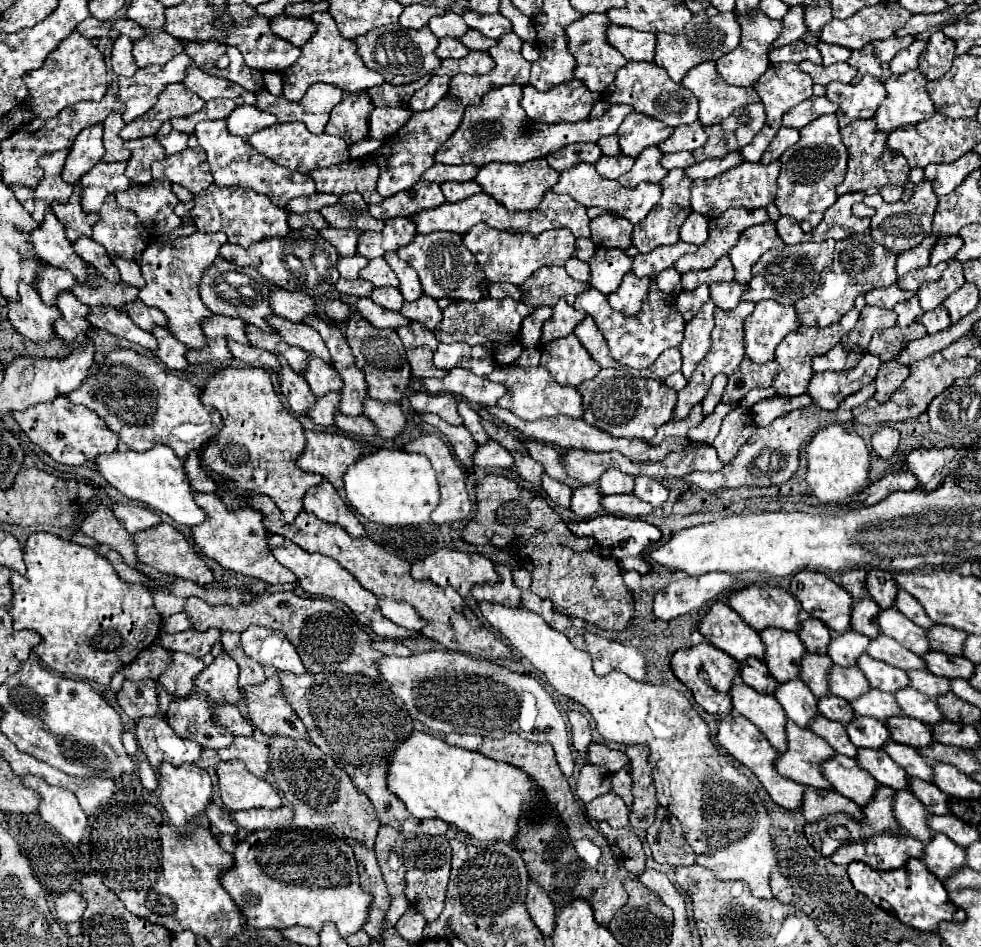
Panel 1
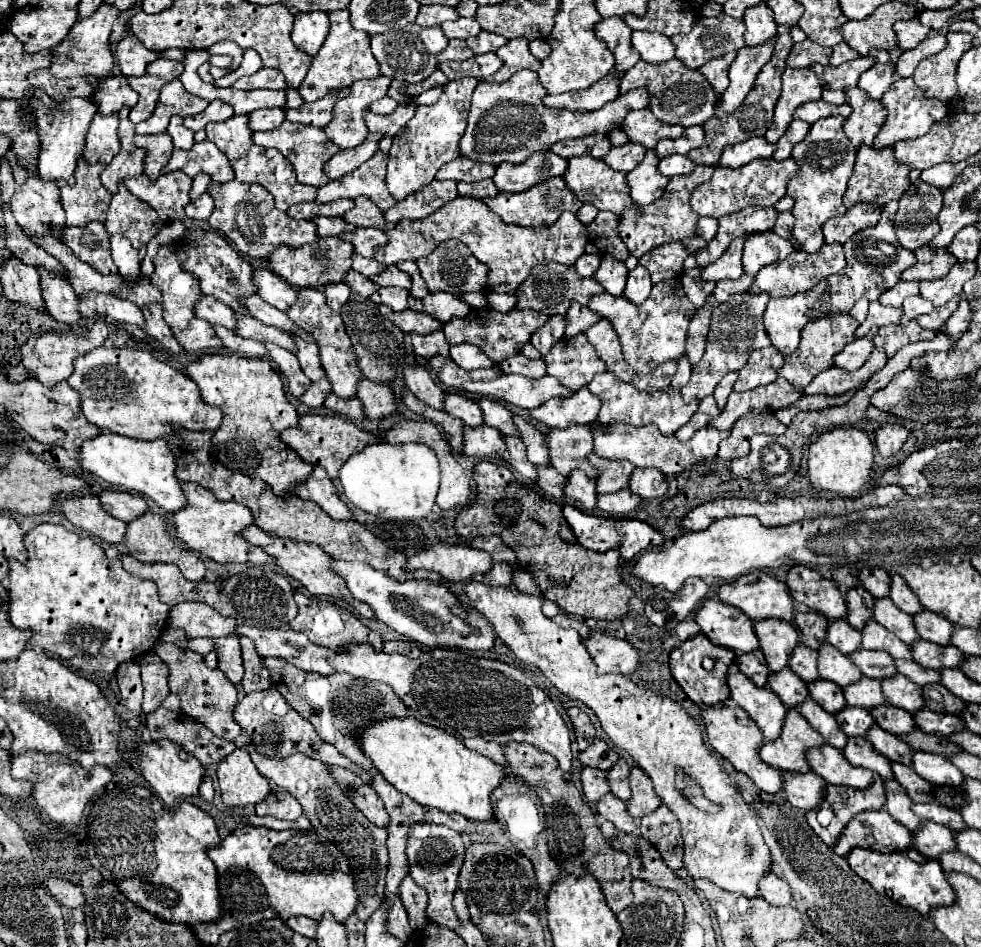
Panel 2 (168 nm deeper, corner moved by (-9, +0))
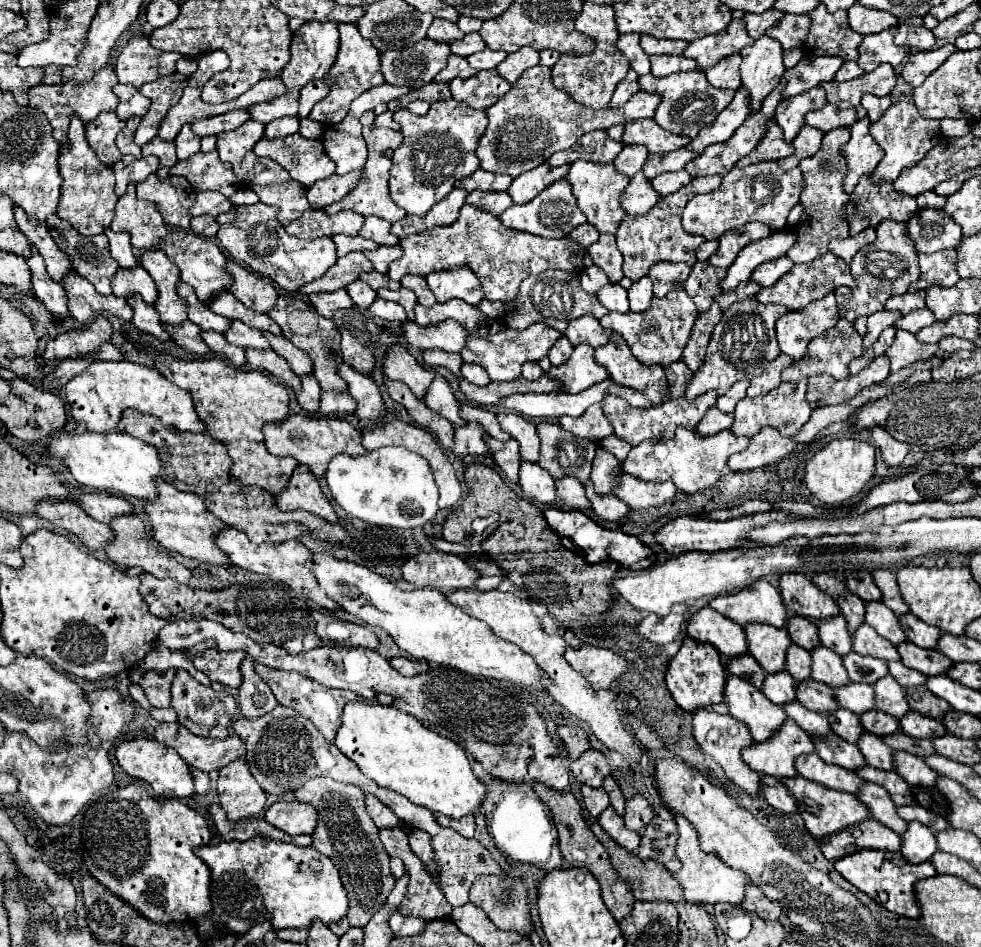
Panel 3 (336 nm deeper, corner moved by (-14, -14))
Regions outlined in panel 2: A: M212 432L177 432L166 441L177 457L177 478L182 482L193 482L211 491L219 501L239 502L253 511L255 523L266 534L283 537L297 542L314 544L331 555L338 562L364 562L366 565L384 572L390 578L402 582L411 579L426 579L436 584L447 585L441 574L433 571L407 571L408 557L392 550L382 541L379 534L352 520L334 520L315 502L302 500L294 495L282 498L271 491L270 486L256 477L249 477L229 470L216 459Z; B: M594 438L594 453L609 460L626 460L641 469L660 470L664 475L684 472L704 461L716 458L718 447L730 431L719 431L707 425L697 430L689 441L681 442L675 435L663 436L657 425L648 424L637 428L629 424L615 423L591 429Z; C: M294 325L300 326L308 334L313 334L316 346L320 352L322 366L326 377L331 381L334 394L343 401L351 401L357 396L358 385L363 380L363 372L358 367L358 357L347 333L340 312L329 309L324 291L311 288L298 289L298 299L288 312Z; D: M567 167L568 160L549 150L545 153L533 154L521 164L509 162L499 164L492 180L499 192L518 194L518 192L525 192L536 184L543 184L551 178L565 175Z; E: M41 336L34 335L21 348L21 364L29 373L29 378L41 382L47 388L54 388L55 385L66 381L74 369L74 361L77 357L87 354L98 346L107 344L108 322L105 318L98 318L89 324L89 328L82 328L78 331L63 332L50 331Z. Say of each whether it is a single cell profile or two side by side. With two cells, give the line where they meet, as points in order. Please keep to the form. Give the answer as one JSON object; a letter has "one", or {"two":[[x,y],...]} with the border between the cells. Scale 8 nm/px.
{"A":"one","B":"one","C":"one","D":"one","E":"one"}

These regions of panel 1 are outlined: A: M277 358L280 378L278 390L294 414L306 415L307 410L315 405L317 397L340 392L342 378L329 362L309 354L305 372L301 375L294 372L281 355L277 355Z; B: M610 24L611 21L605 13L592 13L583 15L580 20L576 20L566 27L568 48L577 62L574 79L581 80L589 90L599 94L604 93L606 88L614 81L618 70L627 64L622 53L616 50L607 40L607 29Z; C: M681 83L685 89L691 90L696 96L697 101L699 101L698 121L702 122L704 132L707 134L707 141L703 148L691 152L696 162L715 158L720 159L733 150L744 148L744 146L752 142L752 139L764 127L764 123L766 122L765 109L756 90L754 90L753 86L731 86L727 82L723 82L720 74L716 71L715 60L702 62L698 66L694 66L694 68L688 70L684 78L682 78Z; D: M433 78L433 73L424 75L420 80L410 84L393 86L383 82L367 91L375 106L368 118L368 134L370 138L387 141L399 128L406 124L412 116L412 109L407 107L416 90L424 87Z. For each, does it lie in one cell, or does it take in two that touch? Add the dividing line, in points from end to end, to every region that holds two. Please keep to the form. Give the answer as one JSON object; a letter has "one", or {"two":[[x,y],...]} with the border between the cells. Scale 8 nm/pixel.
{"A":{"two":[[303,374],[309,389],[317,396]]},"B":"one","C":{"two":[[759,101],[741,105],[718,123],[703,126]]},"D":{"two":[[375,107],[397,105],[406,107]]}}

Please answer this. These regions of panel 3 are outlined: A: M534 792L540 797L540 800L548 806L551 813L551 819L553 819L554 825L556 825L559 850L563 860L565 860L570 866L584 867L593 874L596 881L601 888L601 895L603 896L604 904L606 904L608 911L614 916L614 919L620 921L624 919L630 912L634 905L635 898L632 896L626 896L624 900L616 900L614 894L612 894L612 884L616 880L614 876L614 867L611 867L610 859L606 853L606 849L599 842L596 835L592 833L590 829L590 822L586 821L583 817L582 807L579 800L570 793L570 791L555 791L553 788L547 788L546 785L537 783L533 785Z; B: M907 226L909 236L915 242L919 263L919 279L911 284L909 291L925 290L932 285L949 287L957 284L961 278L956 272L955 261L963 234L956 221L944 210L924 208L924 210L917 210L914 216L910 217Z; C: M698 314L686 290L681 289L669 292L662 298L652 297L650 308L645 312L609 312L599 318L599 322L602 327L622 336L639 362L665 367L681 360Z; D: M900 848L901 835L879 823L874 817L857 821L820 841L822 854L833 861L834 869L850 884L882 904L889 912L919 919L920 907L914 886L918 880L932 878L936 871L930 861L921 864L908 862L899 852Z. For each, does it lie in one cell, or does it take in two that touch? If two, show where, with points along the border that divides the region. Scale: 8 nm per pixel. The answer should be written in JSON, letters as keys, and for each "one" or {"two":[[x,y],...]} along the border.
{"A":"one","B":{"two":[[956,249],[948,247],[933,252],[918,253]]},"C":"one","D":{"two":[[898,852],[862,847],[852,853],[838,856],[832,860]]}}

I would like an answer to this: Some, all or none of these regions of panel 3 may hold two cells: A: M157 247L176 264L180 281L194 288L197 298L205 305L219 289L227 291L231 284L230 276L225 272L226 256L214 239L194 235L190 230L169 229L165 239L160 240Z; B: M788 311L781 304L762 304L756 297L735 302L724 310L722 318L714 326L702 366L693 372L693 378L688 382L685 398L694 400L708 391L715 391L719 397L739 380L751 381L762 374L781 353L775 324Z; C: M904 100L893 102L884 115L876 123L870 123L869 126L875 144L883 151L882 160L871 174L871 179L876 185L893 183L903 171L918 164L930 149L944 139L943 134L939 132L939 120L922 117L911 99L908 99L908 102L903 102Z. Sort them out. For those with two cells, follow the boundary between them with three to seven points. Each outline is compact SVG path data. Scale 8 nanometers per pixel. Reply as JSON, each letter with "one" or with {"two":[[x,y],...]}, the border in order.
{"A":"one","B":"one","C":"one"}

